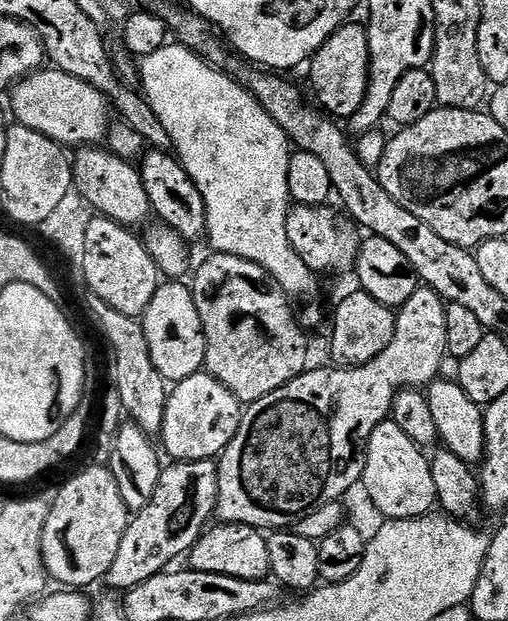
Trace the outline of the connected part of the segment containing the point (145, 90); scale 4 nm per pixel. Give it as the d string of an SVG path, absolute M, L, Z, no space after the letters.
M176 42L166 43L155 54L140 57L140 91L145 101L155 110L155 118L163 122L172 151L180 160L183 170L199 186L205 207L205 234L214 253L222 252L247 258L263 270L291 298L305 296L317 288L318 273L312 272L295 254L291 238L287 238L287 214L291 207L287 186L287 166L291 155L289 135L267 114L267 110L243 85L228 76L224 70L207 63L189 48Z

